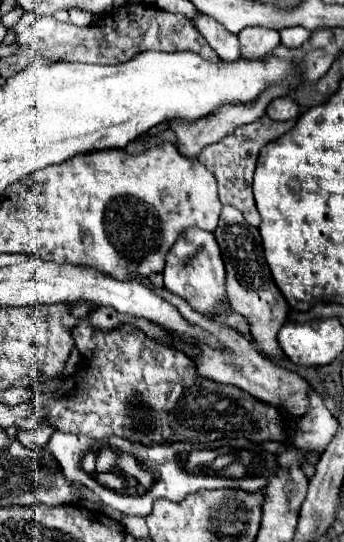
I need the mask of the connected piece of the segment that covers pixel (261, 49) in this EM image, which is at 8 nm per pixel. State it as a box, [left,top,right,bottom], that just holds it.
[238,26,280,60]

